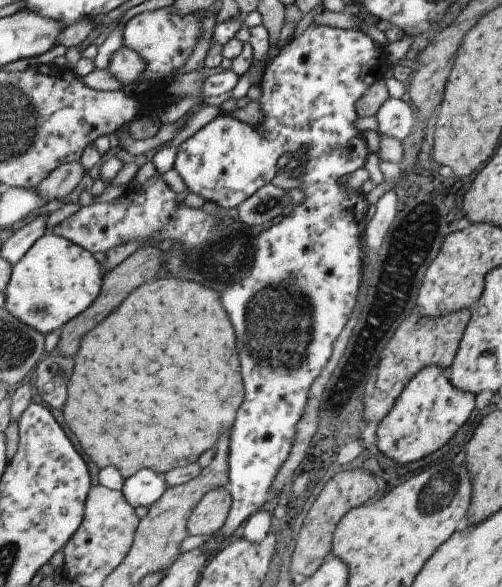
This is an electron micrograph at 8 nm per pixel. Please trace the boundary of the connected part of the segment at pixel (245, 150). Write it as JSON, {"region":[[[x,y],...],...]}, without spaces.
{"region":[[[309,24],[307,28],[297,37],[292,35],[288,38],[286,44],[284,44],[278,50],[278,54],[275,55],[269,65],[265,65],[263,68],[263,74],[261,74],[261,81],[259,82],[259,98],[257,98],[257,106],[259,106],[259,112],[261,112],[261,118],[257,126],[251,126],[247,122],[241,122],[232,118],[227,113],[220,113],[213,118],[211,122],[205,124],[201,129],[197,130],[193,136],[189,136],[182,145],[179,145],[175,154],[175,160],[173,169],[177,172],[177,175],[190,193],[201,196],[203,200],[214,202],[221,210],[231,209],[238,206],[245,198],[249,198],[255,190],[261,188],[265,184],[270,183],[276,173],[276,161],[282,156],[286,155],[290,160],[293,155],[297,155],[292,160],[298,162],[297,167],[301,167],[299,176],[299,186],[297,188],[303,192],[303,197],[296,206],[293,206],[292,212],[284,216],[277,224],[270,225],[261,230],[261,234],[257,236],[257,252],[255,252],[255,266],[253,270],[249,272],[249,276],[245,280],[241,280],[239,284],[233,284],[229,286],[223,294],[221,294],[221,302],[223,302],[223,308],[233,324],[233,330],[235,330],[235,338],[237,338],[237,352],[239,352],[239,370],[241,370],[241,378],[243,378],[243,396],[244,399],[237,409],[233,424],[228,429],[228,484],[226,486],[228,493],[231,497],[229,512],[223,524],[218,528],[218,531],[211,535],[208,540],[202,543],[202,552],[211,553],[211,557],[217,550],[217,544],[223,540],[227,540],[229,535],[243,522],[251,513],[261,509],[261,505],[265,502],[268,494],[269,485],[277,472],[279,465],[285,460],[289,449],[292,449],[293,443],[293,428],[299,418],[303,406],[305,406],[305,400],[307,400],[308,390],[313,383],[314,379],[319,376],[321,369],[326,364],[327,359],[332,352],[332,344],[336,340],[336,337],[341,332],[345,325],[350,313],[352,312],[358,287],[361,282],[362,276],[362,264],[361,261],[361,239],[364,234],[365,228],[365,213],[367,211],[367,199],[365,194],[362,194],[359,189],[353,189],[345,191],[346,184],[341,179],[341,176],[350,174],[353,171],[362,168],[365,164],[366,157],[368,156],[367,145],[363,138],[361,130],[354,127],[353,122],[359,118],[355,114],[355,100],[359,96],[363,96],[363,92],[375,82],[383,77],[387,70],[388,55],[385,48],[380,44],[373,41],[369,35],[363,32],[360,28],[357,29],[339,29],[329,27],[325,25]]]}

